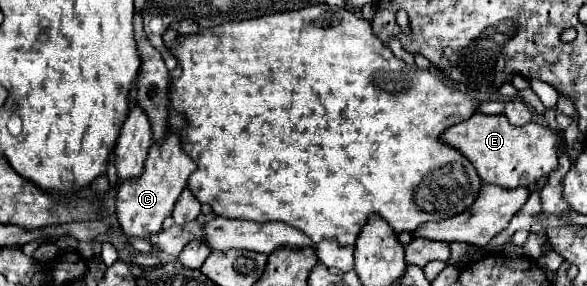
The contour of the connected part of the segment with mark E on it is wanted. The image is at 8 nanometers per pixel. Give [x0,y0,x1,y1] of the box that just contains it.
[443,114,565,188]

